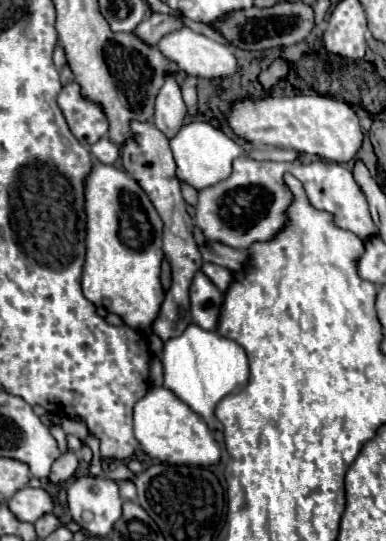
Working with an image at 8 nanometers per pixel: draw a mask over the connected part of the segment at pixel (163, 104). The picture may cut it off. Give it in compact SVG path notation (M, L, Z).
M166 76L166 84L162 86L156 98L154 126L170 140L184 126L184 120L186 120L186 106L180 94L180 86L174 76Z

